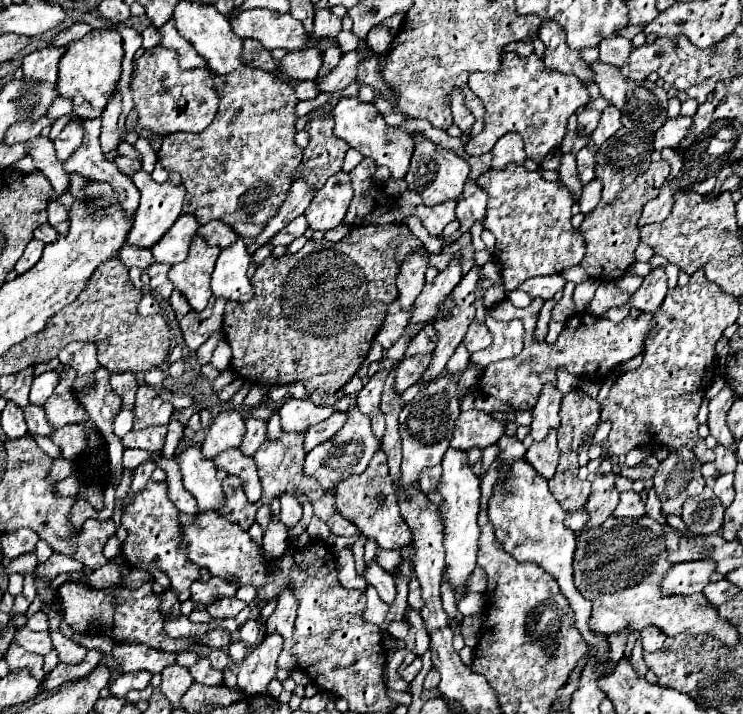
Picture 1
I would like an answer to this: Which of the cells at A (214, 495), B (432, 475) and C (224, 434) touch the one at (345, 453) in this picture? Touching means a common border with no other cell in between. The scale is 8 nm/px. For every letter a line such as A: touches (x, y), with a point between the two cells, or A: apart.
A: apart
B: apart
C: apart

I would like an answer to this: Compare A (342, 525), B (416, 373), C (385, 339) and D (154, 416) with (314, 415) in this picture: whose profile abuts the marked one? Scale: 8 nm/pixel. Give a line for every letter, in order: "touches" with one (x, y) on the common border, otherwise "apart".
A: touches (293, 431)
B: apart
C: apart
D: apart

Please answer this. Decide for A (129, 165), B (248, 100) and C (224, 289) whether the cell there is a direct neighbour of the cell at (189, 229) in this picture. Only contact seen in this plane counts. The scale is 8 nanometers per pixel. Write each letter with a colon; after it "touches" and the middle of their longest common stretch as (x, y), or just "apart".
A: apart
B: touches (193, 215)
C: apart

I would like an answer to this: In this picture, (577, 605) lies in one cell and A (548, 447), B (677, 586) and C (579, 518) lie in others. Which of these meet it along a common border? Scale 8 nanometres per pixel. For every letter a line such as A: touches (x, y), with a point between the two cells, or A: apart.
A: touches (532, 467)
B: apart
C: touches (567, 526)

